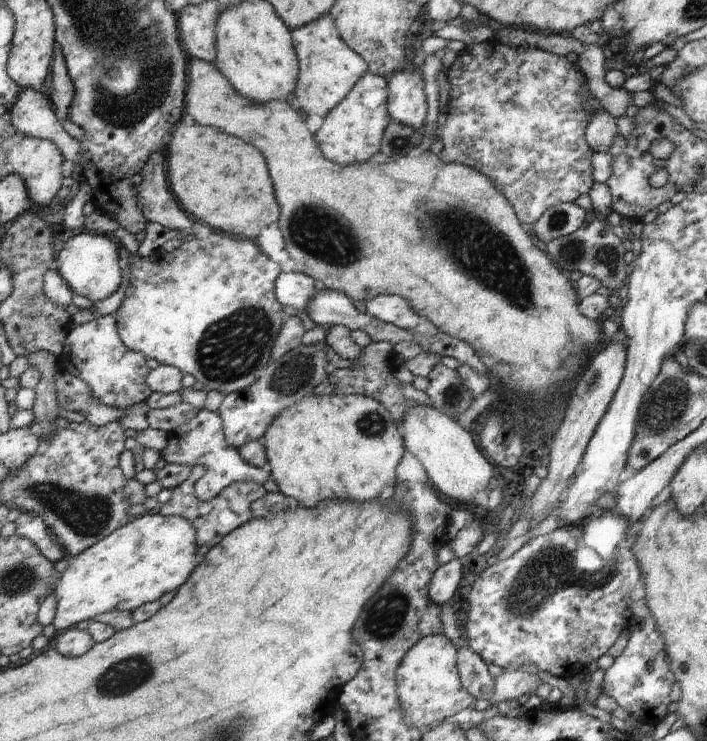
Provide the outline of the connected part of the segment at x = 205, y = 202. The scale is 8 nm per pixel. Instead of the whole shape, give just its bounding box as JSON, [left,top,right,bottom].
[167,122,282,241]

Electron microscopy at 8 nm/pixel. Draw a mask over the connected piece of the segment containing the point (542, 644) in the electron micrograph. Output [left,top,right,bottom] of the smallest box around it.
[466,508,642,678]

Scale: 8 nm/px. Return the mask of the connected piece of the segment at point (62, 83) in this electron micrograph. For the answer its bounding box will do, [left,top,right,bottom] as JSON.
[51,40,76,124]

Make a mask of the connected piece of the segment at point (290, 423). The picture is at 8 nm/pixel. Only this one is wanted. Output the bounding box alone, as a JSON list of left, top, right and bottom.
[266,393,409,508]

